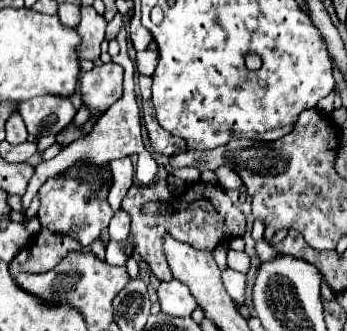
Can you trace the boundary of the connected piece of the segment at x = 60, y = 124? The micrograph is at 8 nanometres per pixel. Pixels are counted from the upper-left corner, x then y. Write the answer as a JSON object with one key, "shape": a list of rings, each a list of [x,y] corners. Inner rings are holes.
{"shape":[[[34,98],[30,102],[20,102],[18,112],[28,134],[42,138],[62,132],[72,122],[76,108],[66,98]]]}

